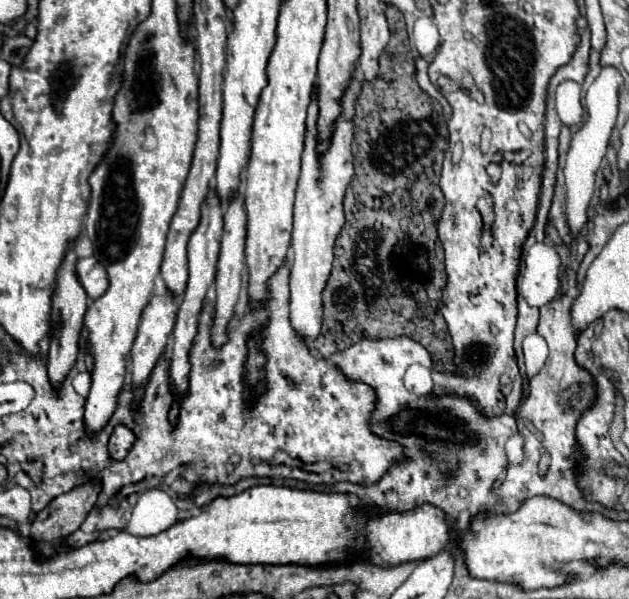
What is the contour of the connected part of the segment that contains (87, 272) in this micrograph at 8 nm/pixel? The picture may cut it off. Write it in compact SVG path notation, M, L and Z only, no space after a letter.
M93 256L81 258L77 262L77 274L79 274L79 280L81 280L87 296L93 300L99 298L105 292L105 288L109 286L105 268Z

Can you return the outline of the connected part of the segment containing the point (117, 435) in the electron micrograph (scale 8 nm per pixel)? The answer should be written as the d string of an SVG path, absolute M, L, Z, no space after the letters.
M117 424L111 438L109 438L109 456L113 460L123 460L127 456L127 452L133 448L137 436L131 428L127 428L125 424Z

